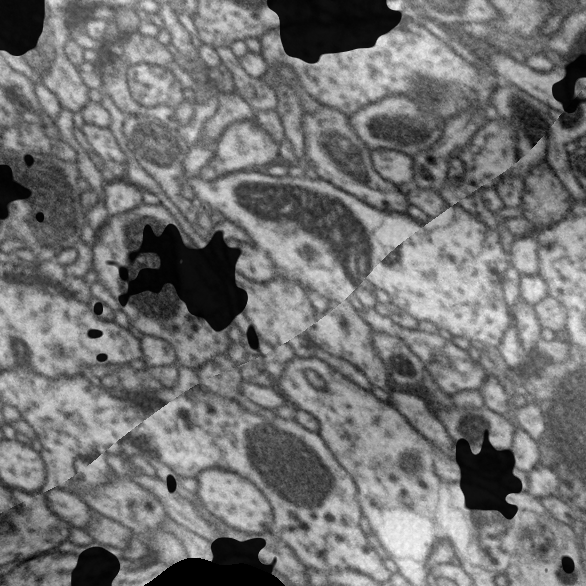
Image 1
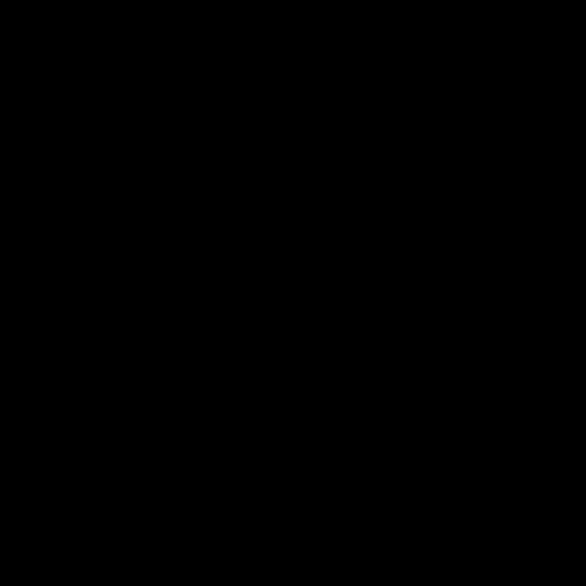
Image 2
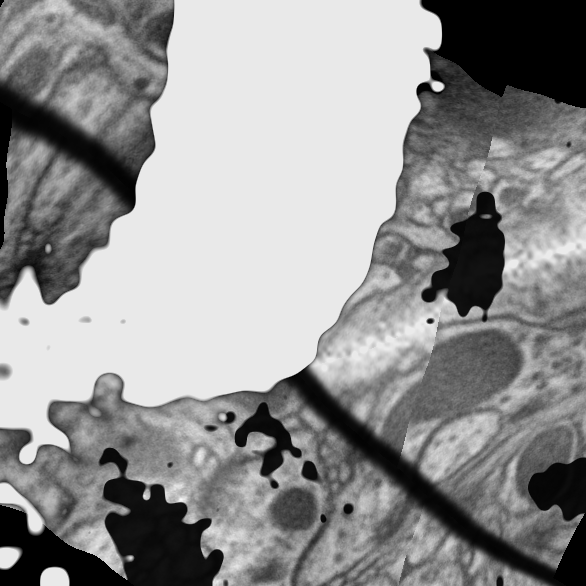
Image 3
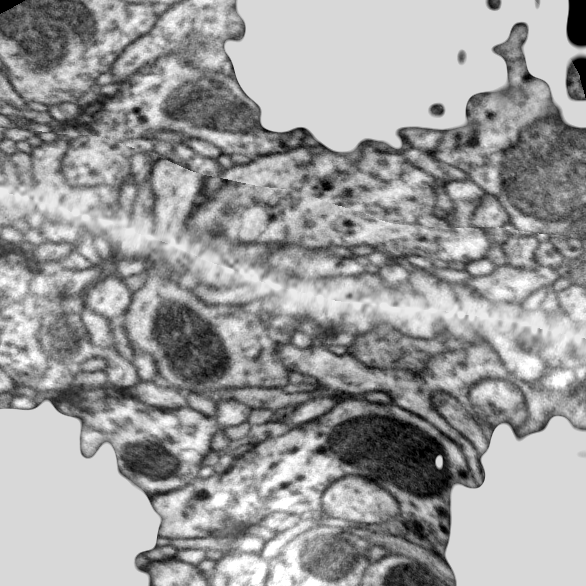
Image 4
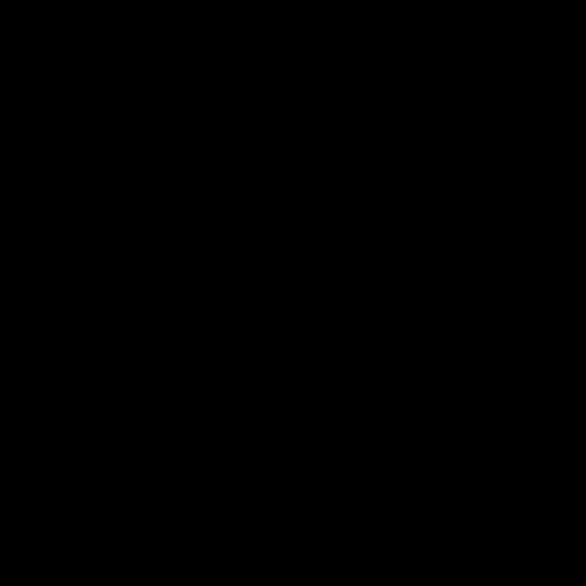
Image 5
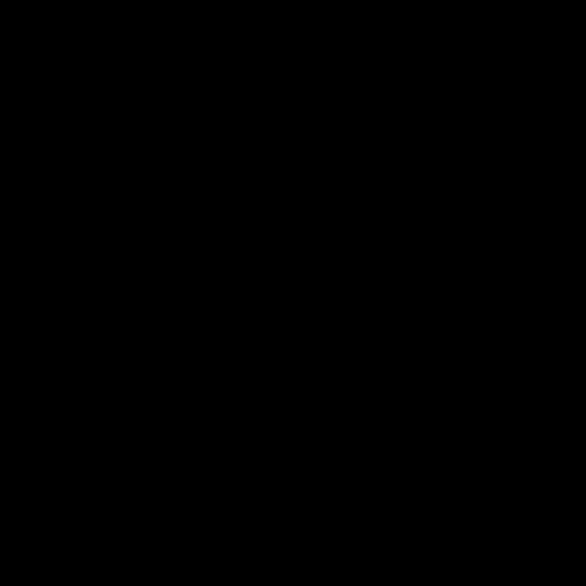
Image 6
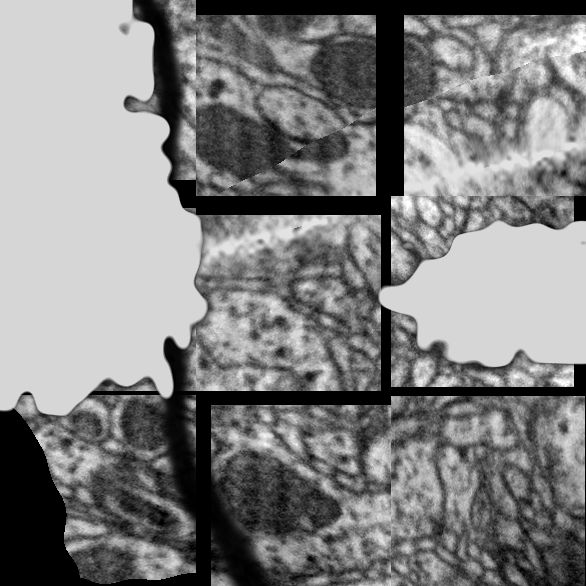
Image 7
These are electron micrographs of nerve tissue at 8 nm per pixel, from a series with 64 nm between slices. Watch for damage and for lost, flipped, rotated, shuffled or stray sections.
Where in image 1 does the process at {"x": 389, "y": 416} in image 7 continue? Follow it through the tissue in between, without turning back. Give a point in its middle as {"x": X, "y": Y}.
{"x": 244, "y": 146}

